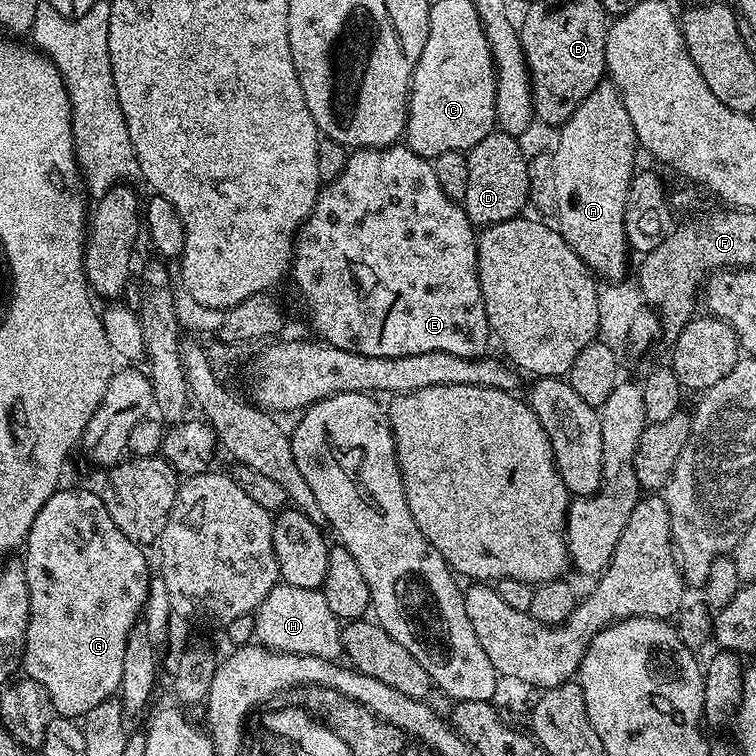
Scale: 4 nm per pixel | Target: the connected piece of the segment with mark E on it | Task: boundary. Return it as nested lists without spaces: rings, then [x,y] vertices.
[[[400,142],[390,148],[357,148],[349,155],[342,174],[338,174],[338,178],[327,181],[321,187],[316,205],[313,206],[308,219],[300,225],[294,237],[290,280],[296,283],[296,288],[300,291],[305,306],[308,307],[308,320],[312,323],[313,330],[317,332],[315,335],[323,343],[367,356],[398,358],[410,354],[426,354],[430,350],[442,350],[446,354],[458,354],[462,358],[475,360],[489,351],[488,340],[490,341],[488,319],[478,282],[477,235],[477,229],[470,222],[463,207],[443,193],[432,164],[425,157],[414,154],[414,150]]]

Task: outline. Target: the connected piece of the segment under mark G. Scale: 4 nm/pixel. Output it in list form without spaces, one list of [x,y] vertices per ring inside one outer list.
[[[66,488],[56,491],[46,502],[46,506],[42,506],[42,510],[38,510],[38,518],[34,518],[34,526],[28,531],[27,547],[22,552],[26,582],[30,586],[30,622],[24,639],[22,672],[27,679],[33,680],[34,683],[38,683],[44,688],[53,709],[61,717],[82,718],[90,710],[94,710],[94,706],[113,699],[119,693],[122,682],[122,654],[126,654],[128,636],[132,633],[134,625],[141,619],[144,604],[147,602],[150,571],[148,572],[148,560],[144,557],[145,549],[130,542],[130,539],[126,538],[126,535],[122,534],[122,530],[114,524],[110,514],[107,513],[99,491],[79,492],[76,488]]]

